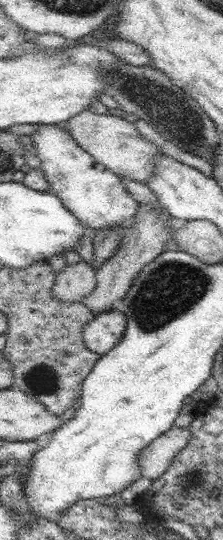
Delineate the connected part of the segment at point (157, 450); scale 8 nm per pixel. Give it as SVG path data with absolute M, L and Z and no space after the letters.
M175 428L164 437L158 438L144 450L142 465L143 476L152 481L167 474L174 460L188 447L192 440L192 428Z

